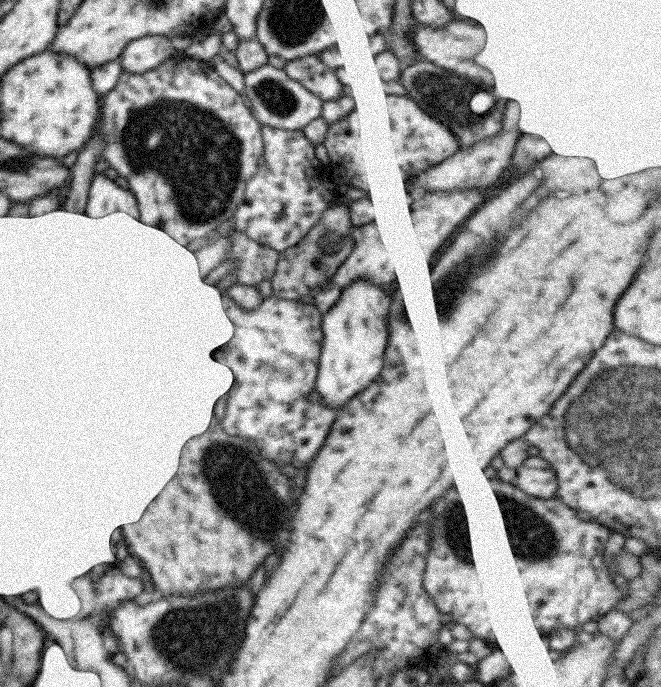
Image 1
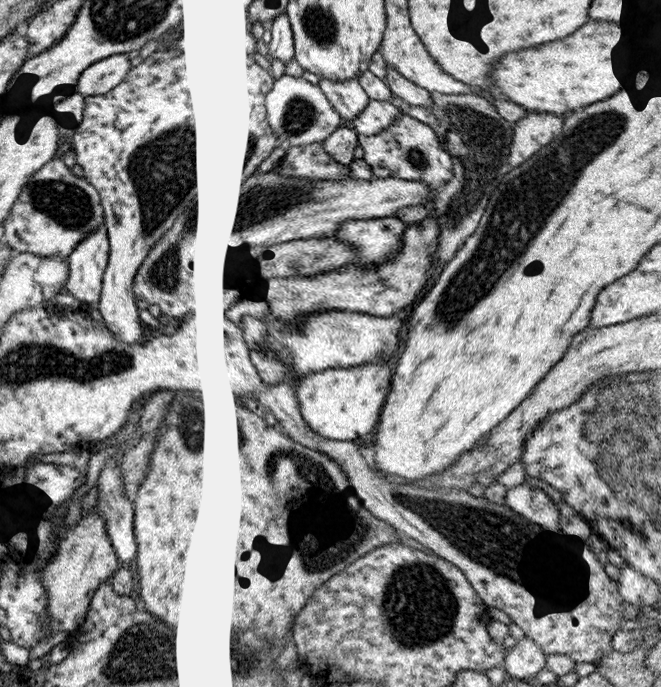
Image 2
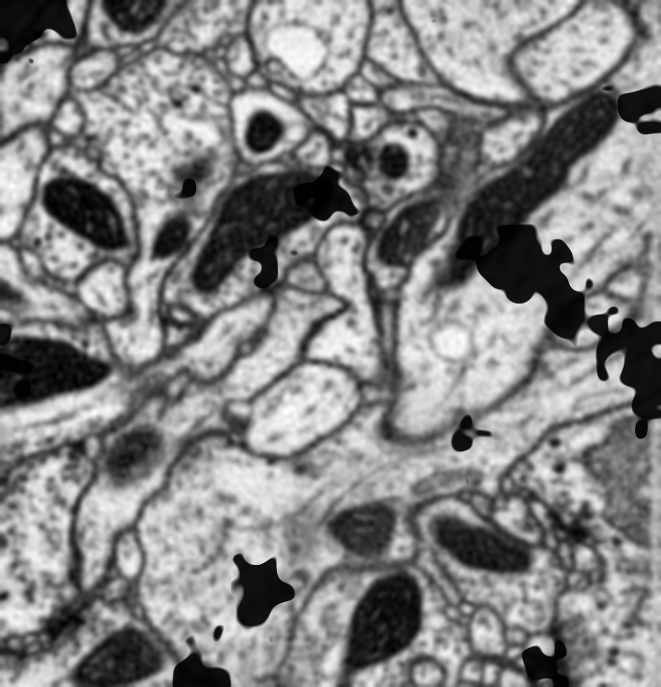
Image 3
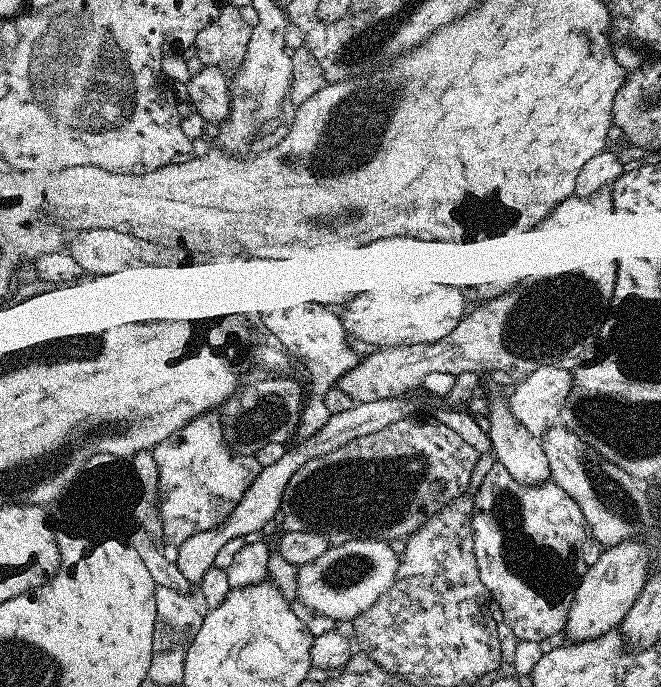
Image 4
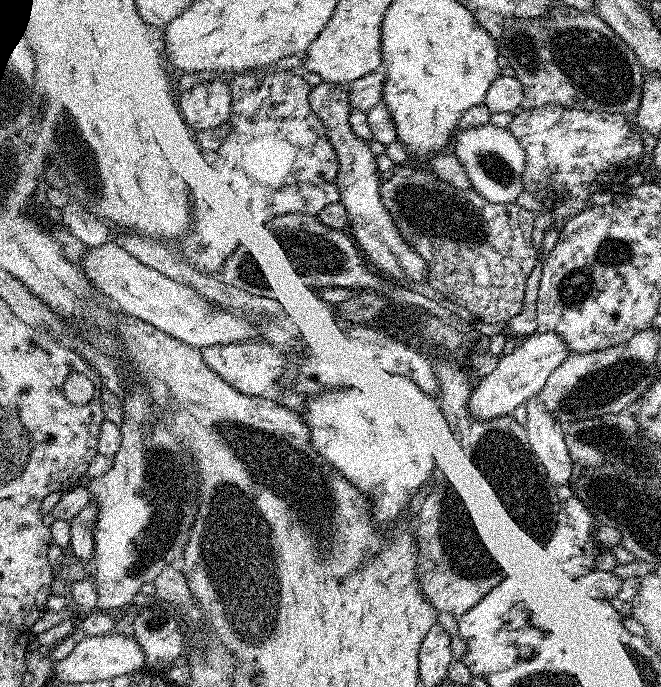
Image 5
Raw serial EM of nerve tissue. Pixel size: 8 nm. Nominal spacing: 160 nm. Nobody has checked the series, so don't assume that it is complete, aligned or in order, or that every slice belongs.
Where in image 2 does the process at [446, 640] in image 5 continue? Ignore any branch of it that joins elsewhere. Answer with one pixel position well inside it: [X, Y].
[118, 514]

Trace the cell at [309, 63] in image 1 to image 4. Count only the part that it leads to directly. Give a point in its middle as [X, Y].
[248, 567]

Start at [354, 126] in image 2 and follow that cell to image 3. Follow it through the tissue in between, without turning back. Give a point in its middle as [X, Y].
[366, 120]

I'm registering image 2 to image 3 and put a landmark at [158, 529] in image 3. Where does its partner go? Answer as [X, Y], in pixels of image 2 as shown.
[153, 529]

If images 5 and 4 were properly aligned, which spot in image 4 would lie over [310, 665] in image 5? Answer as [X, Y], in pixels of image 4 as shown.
[495, 62]

